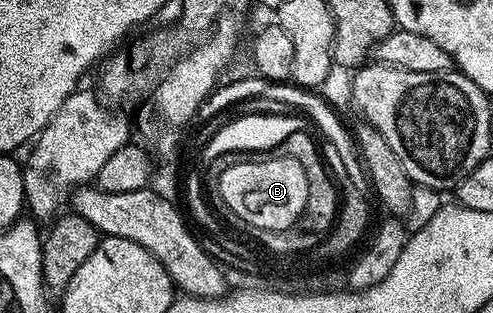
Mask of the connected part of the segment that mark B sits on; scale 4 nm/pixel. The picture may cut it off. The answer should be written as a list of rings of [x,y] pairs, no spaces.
[[[275,154],[270,158],[250,158],[229,166],[221,174],[218,191],[226,210],[235,214],[239,220],[264,230],[283,231],[296,227],[307,211],[309,178],[305,178],[301,162]]]

